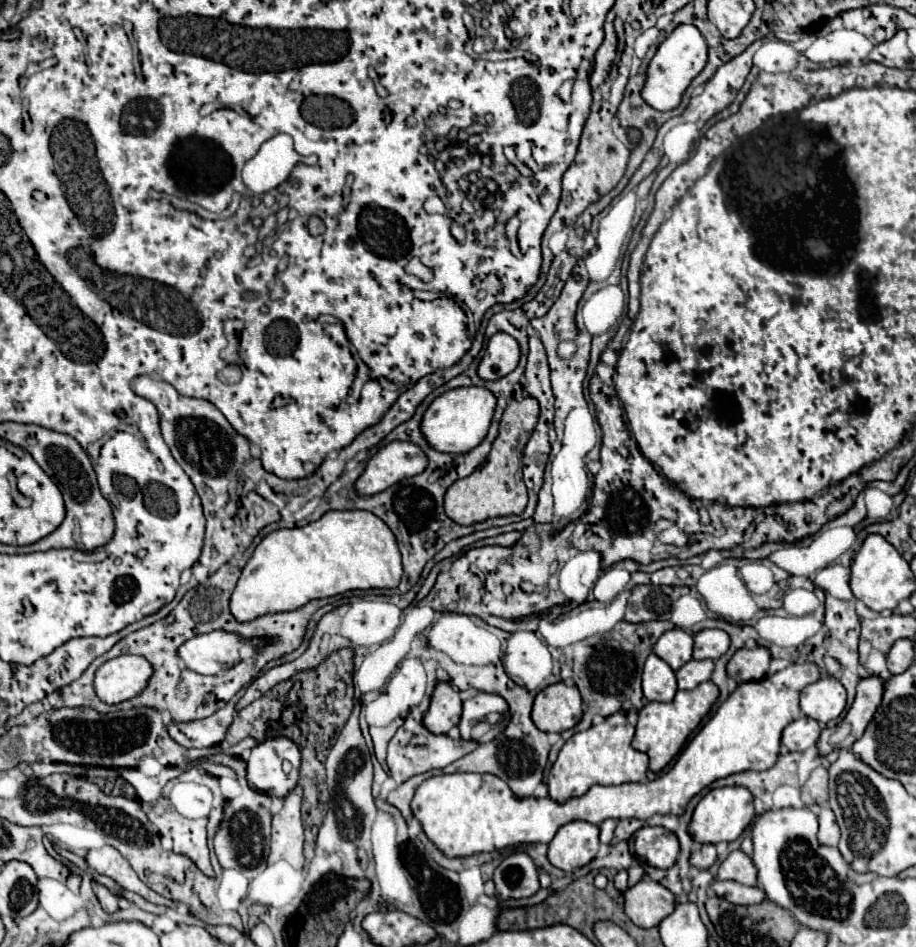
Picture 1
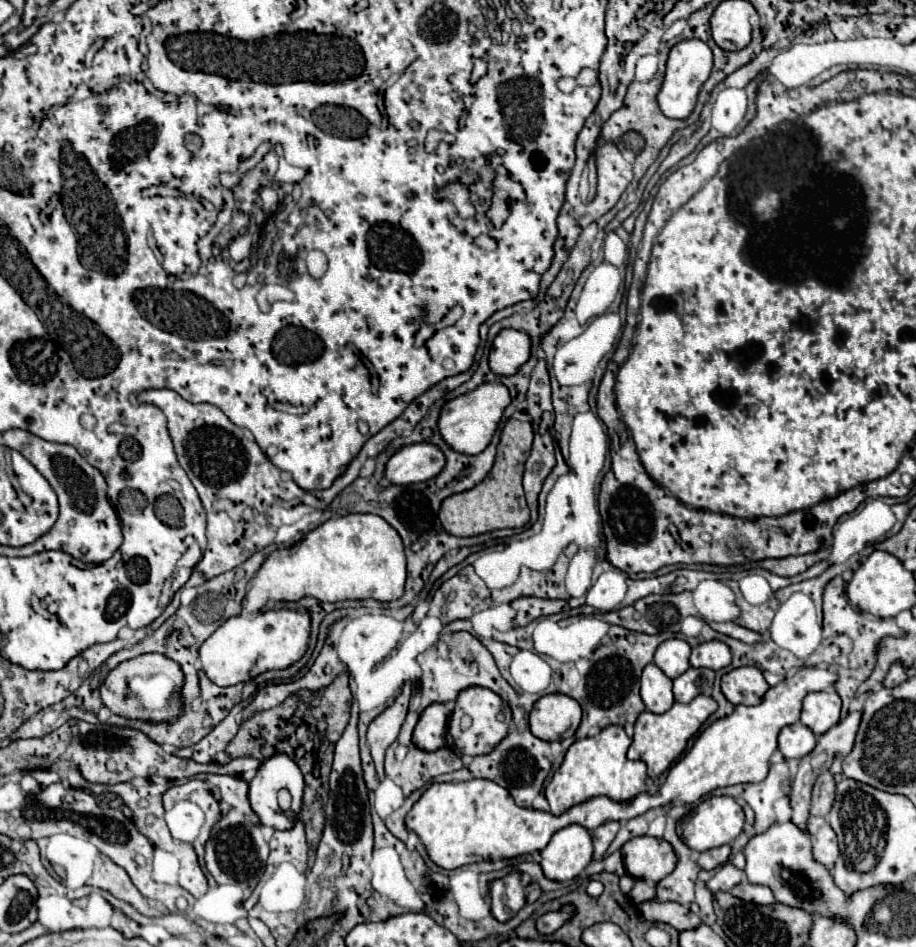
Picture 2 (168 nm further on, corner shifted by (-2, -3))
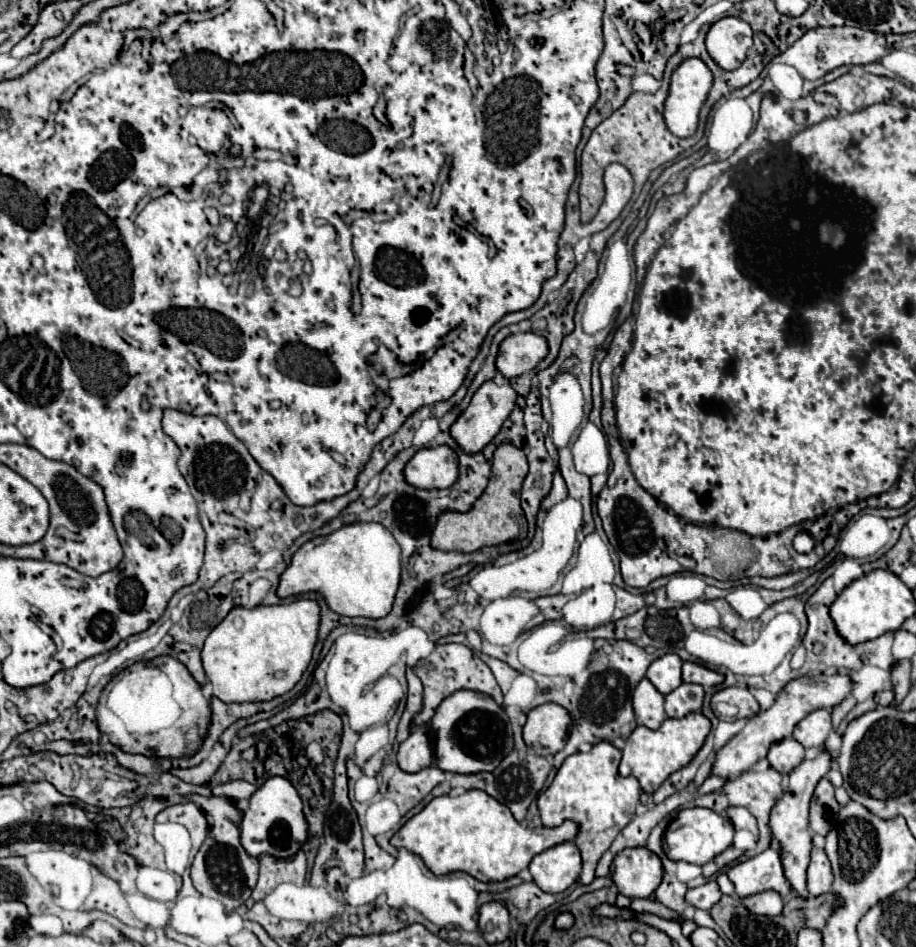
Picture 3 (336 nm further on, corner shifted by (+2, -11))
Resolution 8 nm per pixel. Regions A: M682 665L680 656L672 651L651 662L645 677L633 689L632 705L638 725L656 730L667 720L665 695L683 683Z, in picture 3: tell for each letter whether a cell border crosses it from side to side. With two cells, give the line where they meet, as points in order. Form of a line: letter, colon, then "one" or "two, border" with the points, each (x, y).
A: two, border (644, 677), (654, 686), (664, 695)

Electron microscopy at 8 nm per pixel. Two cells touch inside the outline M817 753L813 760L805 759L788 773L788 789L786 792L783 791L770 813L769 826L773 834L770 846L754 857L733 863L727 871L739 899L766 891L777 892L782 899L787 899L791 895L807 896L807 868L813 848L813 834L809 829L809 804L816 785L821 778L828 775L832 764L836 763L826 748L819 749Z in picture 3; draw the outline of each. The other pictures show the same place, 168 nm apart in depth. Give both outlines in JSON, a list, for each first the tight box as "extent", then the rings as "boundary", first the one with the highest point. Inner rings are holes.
[{"extent":[769,748,835,896],"boundary":[[[821,748],[817,756],[812,760],[805,759],[799,766],[788,773],[789,785],[786,792],[776,801],[770,813],[769,826],[772,828],[773,841],[780,844],[782,849],[782,867],[785,869],[786,879],[790,881],[793,895],[807,896],[807,868],[811,861],[813,848],[812,831],[809,829],[809,804],[812,799],[816,785],[821,778],[835,764],[832,754],[826,748]]]},{"extent":[727,841,793,899],"boundary":[[[775,841],[756,856],[733,863],[727,874],[734,883],[739,899],[766,891],[777,892],[782,899],[793,895],[782,867],[782,849]]]}]

